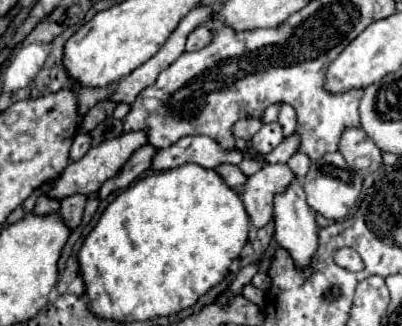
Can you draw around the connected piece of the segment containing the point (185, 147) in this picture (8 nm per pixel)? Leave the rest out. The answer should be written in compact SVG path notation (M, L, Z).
M182 137L180 141L176 141L176 145L168 149L158 149L150 161L150 169L164 171L180 167L184 163L196 163L200 167L214 169L222 163L238 165L240 161L240 151L234 149L232 153L224 153L224 149L220 149L220 145L216 145L216 141L212 141L210 137Z

